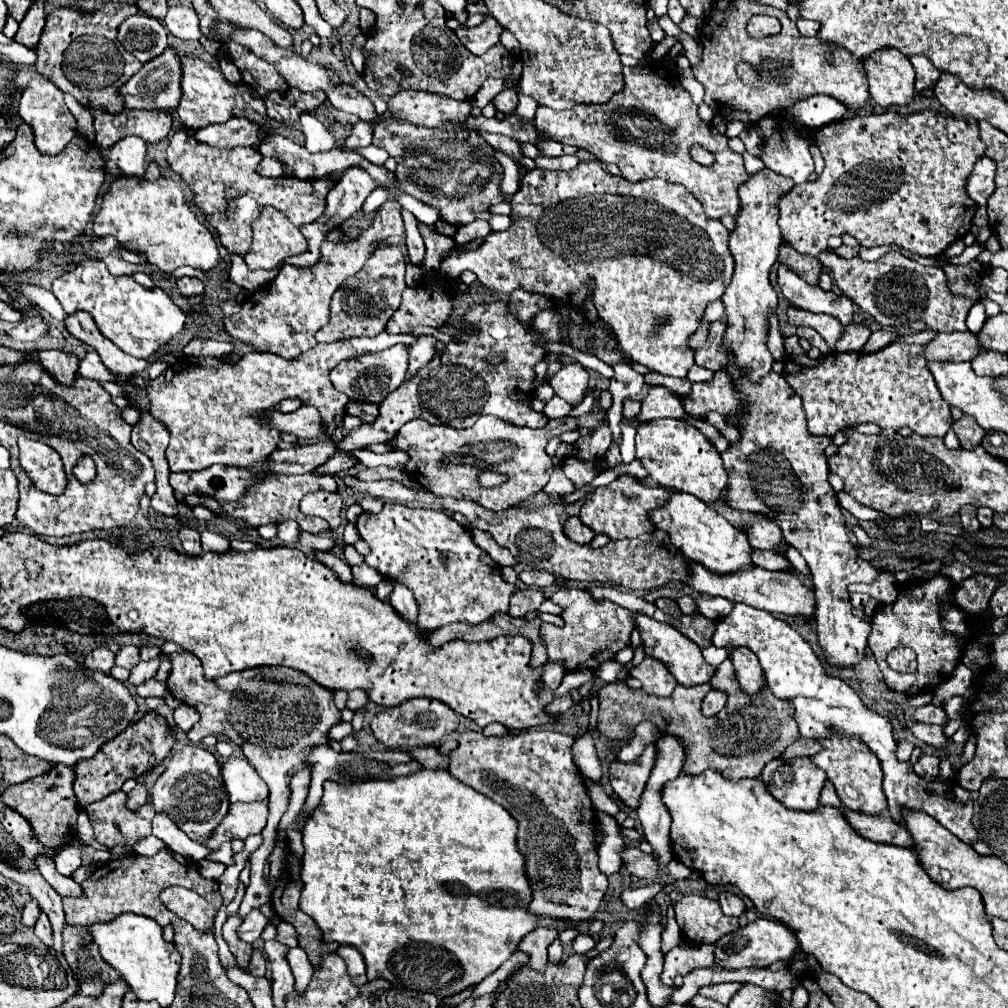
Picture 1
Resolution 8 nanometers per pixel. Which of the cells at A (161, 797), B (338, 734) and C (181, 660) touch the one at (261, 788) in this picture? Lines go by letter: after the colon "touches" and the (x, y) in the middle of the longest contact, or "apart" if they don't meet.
A: touches (223, 783)
B: apart
C: touches (258, 774)

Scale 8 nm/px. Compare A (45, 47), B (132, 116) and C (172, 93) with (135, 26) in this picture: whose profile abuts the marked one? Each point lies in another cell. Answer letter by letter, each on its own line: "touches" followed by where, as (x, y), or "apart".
A: touches (121, 43)
B: apart
C: touches (156, 56)

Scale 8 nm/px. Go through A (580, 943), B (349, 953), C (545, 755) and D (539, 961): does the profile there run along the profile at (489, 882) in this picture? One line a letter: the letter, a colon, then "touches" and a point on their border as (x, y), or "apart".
A: apart
B: touches (361, 956)
C: touches (515, 837)
D: touches (525, 935)

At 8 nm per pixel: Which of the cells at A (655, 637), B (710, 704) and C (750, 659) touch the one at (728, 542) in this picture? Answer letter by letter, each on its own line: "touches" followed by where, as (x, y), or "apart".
A: apart
B: apart
C: apart

